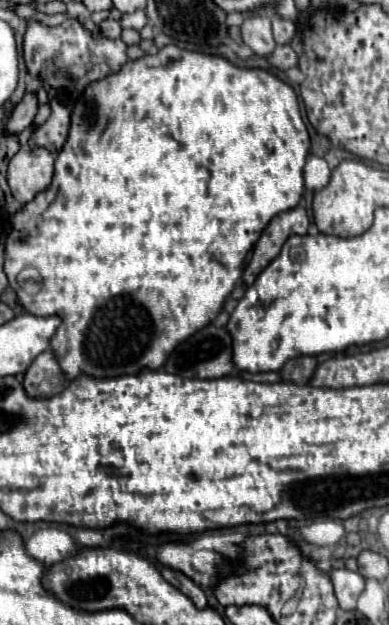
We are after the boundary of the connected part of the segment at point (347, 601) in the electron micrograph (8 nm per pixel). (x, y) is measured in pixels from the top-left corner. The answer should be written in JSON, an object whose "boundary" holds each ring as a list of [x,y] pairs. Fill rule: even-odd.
{"boundary":[[[333,569],[329,573],[333,589],[335,589],[335,597],[339,601],[339,609],[355,609],[355,603],[361,595],[361,591],[365,589],[365,579],[359,573],[353,573],[349,569]]]}

